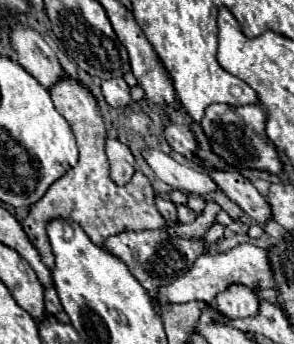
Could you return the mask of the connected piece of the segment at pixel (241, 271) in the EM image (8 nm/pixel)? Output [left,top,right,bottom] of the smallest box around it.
[160,244,274,304]

